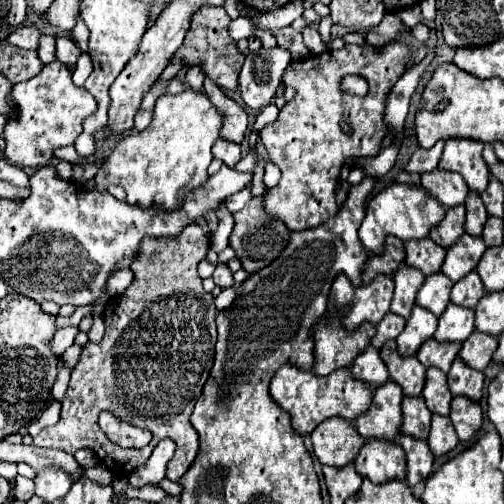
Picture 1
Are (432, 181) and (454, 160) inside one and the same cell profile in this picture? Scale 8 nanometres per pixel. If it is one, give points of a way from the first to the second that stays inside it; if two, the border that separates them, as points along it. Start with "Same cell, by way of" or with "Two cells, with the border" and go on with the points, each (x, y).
Two cells, with the border (438, 167), (445, 171), (458, 172), (458, 174), (461, 174), (462, 178), (464, 178), (465, 180), (465, 183), (468, 185), (469, 191)

